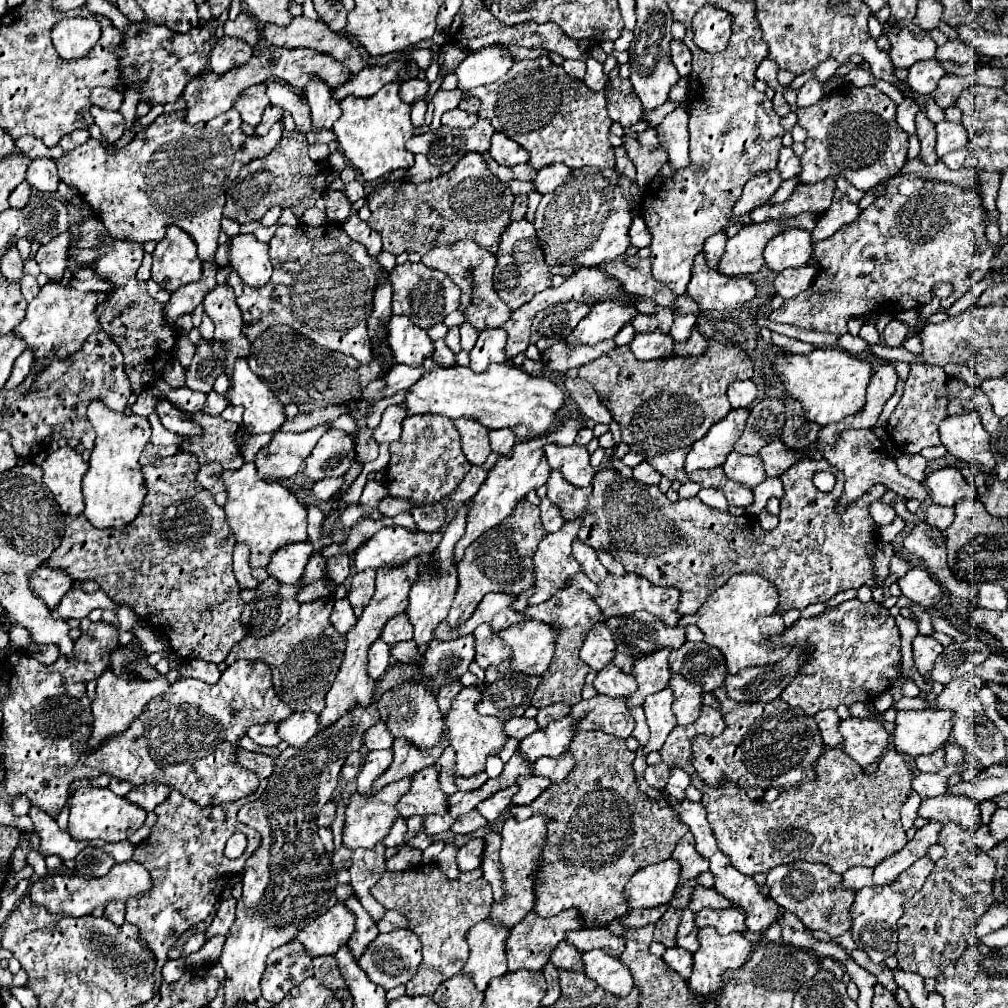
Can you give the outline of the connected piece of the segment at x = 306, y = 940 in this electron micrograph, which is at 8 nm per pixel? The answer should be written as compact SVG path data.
M336 903L328 913L324 913L318 921L304 927L296 941L300 941L312 957L318 955L334 955L338 945L346 945L350 933L354 933L356 917L346 909L344 903Z

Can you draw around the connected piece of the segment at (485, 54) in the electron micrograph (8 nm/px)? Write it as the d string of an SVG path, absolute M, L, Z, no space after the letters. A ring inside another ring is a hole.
M492 43L476 53L470 53L464 63L456 69L458 75L458 89L470 91L478 85L494 83L500 79L514 63L514 57L504 51L502 43Z

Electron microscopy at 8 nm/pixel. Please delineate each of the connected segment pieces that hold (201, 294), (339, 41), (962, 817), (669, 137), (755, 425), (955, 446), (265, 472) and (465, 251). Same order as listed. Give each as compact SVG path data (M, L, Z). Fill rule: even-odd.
M204 261L202 263L202 277L190 285L184 285L182 289L174 291L168 305L164 307L164 313L168 317L168 323L174 323L180 315L192 313L206 297L206 293L210 293L210 289L216 287L216 263L212 261Z
M294 17L288 27L266 25L262 29L262 39L266 45L278 47L308 47L326 55L332 55L336 61L342 61L350 71L362 71L368 61L362 59L360 51L338 33L330 33L322 21L310 21L306 17Z
M938 795L924 799L918 811L920 817L936 819L942 823L958 823L962 829L974 833L980 827L980 805L960 795Z
M684 107L674 109L658 127L658 141L668 151L668 161L680 169L690 163L688 157L688 113Z
M762 399L754 405L746 429L734 451L742 455L756 455L762 445L778 441L786 423L786 403L782 399Z
M978 413L946 417L940 423L940 439L946 451L956 459L974 461L994 469L996 461L990 451L990 433L986 433Z
M328 423L312 427L302 433L276 433L270 447L258 451L256 467L258 475L264 479L288 479L296 475L318 439L328 431Z
M460 241L452 249L450 247L436 247L430 249L422 257L422 263L426 267L444 271L460 289L462 289L462 303L460 311L466 313L466 321L472 323L476 329L486 329L486 327L502 327L510 319L510 307L500 301L496 289L494 289L494 267L496 259L490 253L484 253L474 241Z

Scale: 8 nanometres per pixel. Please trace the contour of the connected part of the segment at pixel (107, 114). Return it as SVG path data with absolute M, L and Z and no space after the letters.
M94 107L90 109L92 117L94 117L94 123L102 129L102 137L110 143L118 141L126 129L126 121L122 117L122 113L118 111L106 111L106 109L100 109L100 107Z

